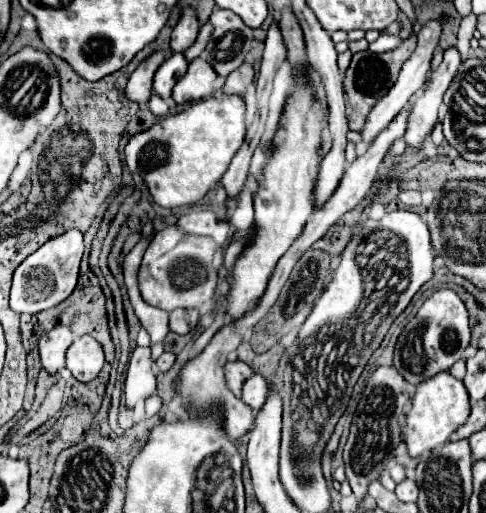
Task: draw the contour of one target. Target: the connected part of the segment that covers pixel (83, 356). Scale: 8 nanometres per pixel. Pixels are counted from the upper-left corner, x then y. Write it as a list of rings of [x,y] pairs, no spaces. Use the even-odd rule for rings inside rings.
[[[91,336],[77,338],[67,350],[67,368],[79,382],[91,382],[93,378],[97,378],[103,364],[103,348]]]

